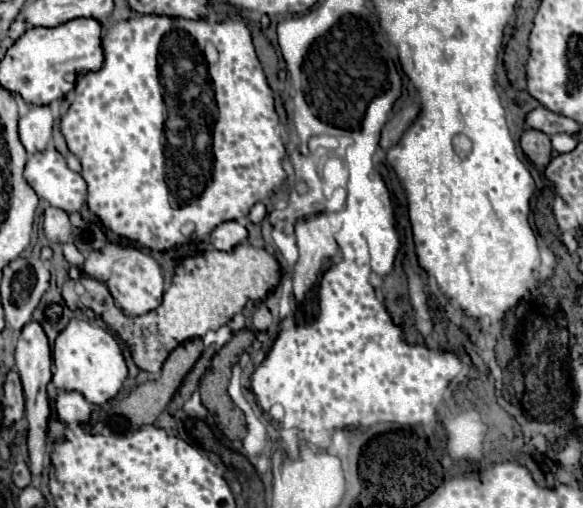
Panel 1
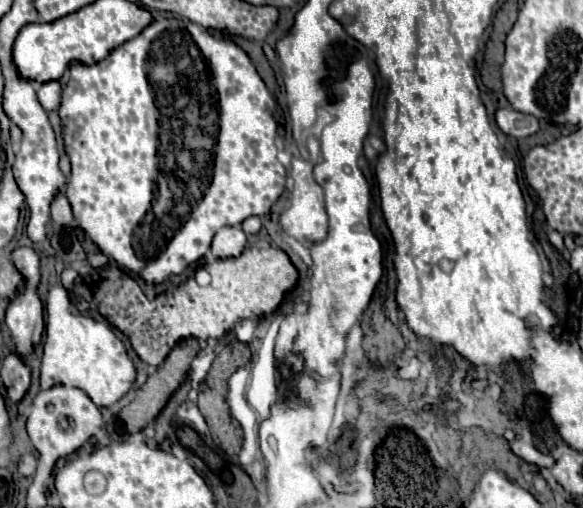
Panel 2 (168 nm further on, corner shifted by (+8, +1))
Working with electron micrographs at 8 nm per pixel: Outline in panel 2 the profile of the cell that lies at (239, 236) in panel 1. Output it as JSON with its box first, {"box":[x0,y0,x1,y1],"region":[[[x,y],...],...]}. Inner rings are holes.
{"box":[212,227,246,257],"region":[[[222,227],[214,235],[212,253],[216,257],[238,257],[246,245],[246,233],[240,227]]]}

